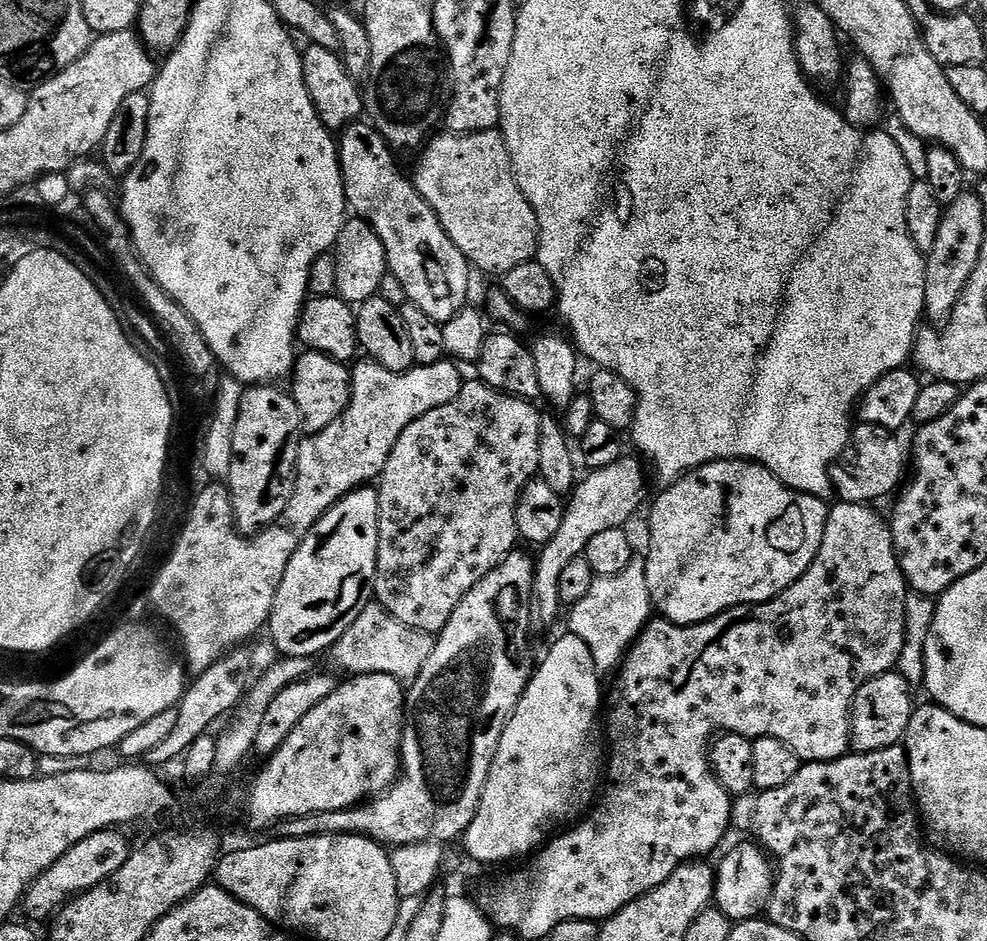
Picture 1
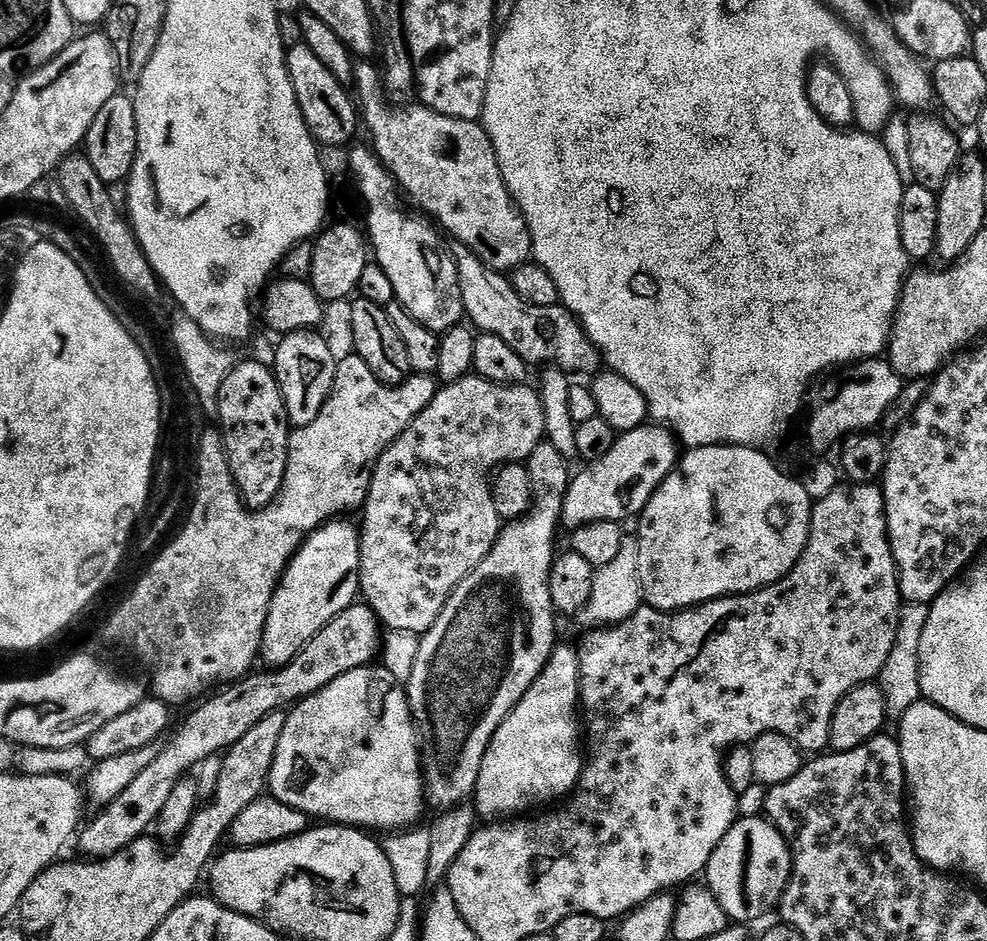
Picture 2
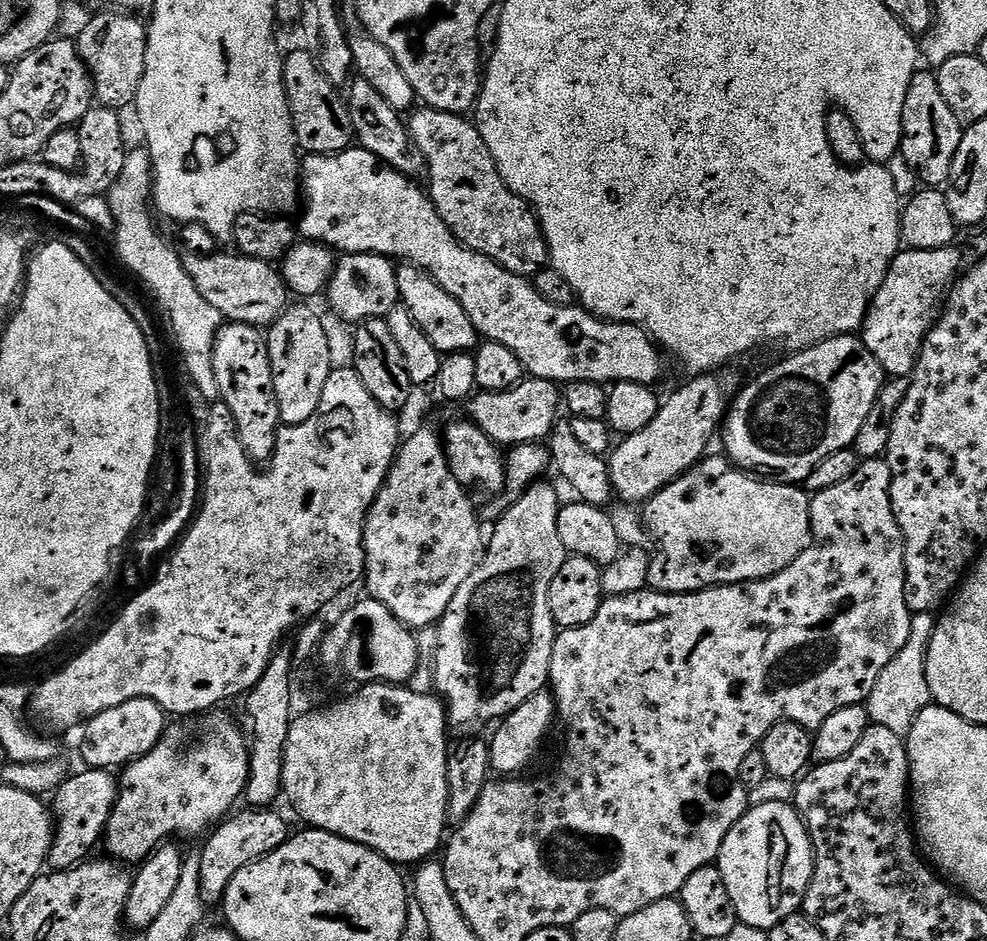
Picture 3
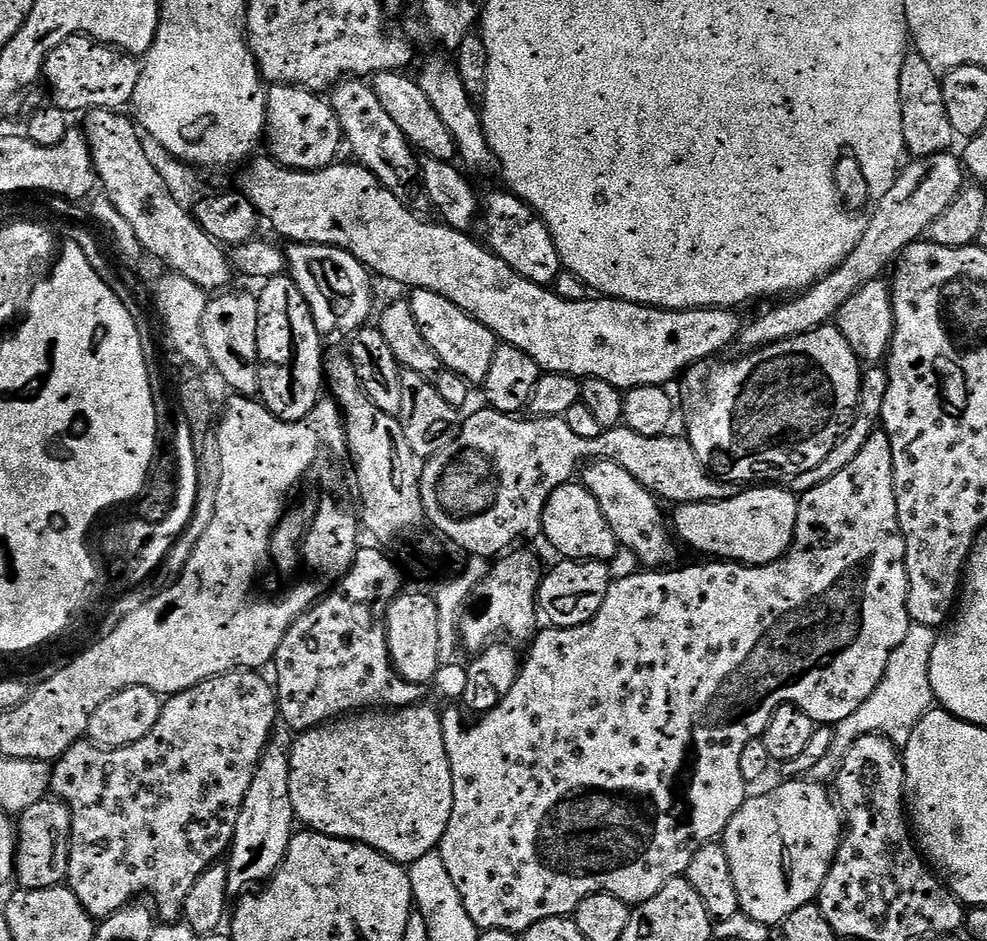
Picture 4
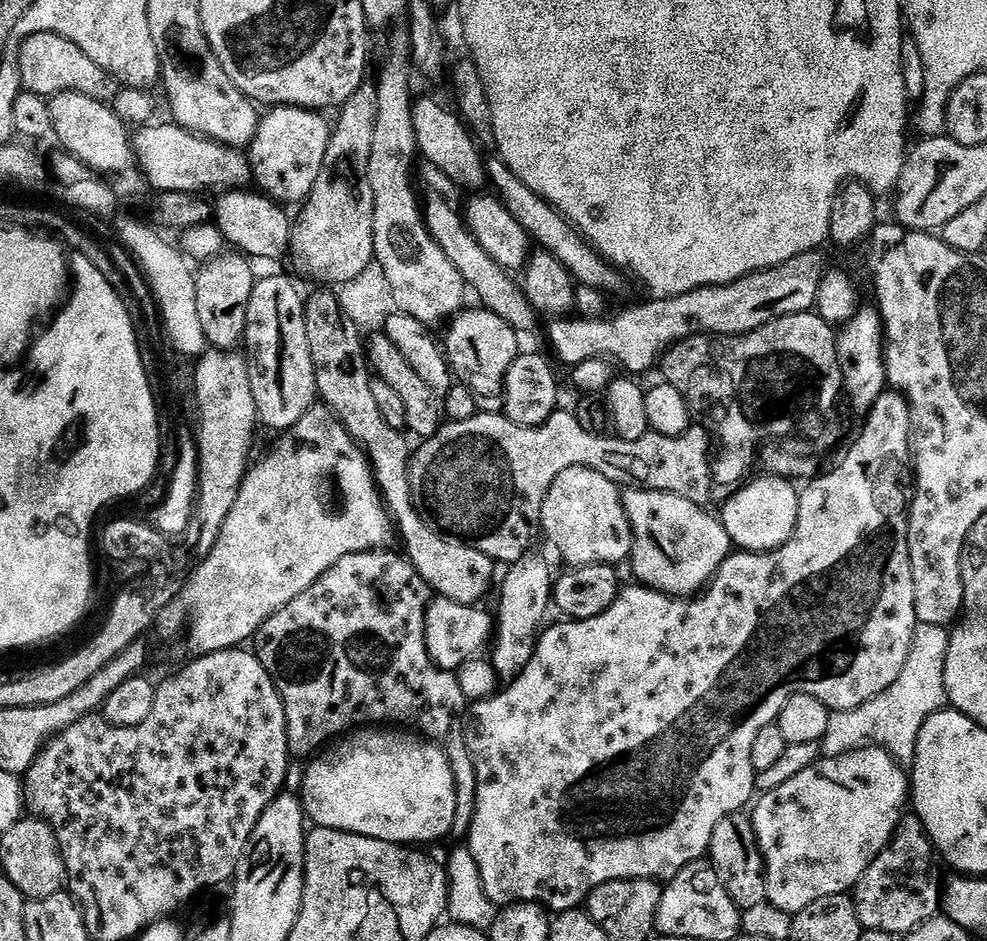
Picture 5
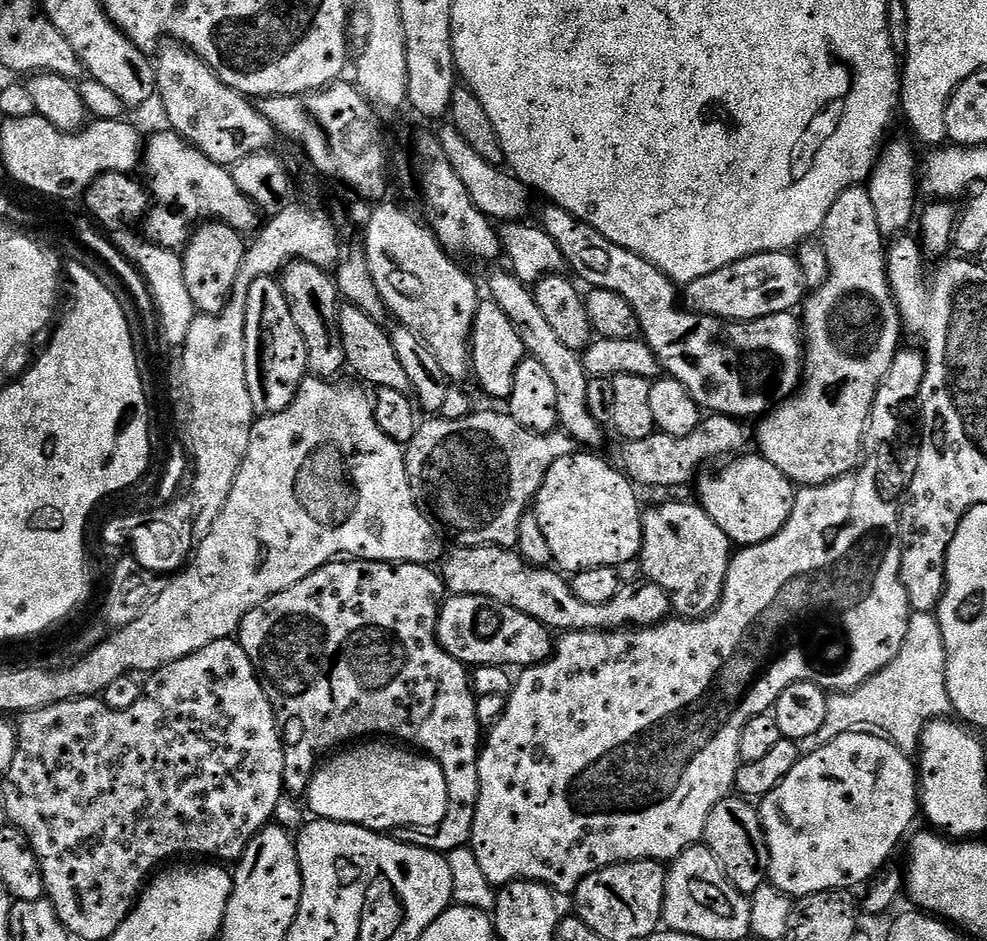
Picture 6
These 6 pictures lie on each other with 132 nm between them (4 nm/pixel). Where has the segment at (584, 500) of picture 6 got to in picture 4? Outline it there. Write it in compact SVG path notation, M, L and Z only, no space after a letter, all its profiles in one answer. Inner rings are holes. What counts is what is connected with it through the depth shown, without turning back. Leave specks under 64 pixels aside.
M580 482L563 484L554 490L554 494L550 494L544 507L542 536L543 539L548 539L566 560L610 562L618 551L617 535L602 512L598 498Z

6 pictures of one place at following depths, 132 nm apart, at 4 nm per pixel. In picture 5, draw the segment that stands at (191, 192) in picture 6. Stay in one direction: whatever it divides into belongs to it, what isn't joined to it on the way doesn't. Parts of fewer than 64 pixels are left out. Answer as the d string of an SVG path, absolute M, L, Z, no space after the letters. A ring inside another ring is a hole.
M230 190L214 204L214 223L227 243L251 259L278 260L291 251L292 220L277 201L267 195L250 194L248 190Z

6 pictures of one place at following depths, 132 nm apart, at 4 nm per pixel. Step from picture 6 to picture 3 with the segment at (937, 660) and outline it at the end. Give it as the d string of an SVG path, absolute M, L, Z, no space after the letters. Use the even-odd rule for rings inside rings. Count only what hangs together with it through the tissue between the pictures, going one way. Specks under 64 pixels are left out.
M917 612L913 615L910 638L906 638L906 646L902 646L890 666L882 670L878 682L874 682L874 690L868 695L866 707L872 724L881 724L886 726L886 730L894 730L894 734L907 737L918 714L922 714L922 710L933 703L930 682L926 678L926 658L936 622L937 617L932 612Z

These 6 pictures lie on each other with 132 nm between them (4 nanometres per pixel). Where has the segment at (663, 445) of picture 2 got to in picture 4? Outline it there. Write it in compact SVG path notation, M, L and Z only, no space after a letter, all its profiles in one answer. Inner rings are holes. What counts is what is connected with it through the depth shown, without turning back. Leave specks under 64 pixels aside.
M945 151L942 153L938 153L936 156L931 156L928 159L913 159L911 162L912 165L905 167L903 171L901 171L900 177L894 182L894 187L891 190L886 190L886 194L884 196L879 197L878 203L880 204L876 208L876 213L872 216L872 221L869 219L867 221L864 233L862 234L862 238L858 242L858 246L855 250L852 251L852 253L845 258L845 260L842 261L840 266L838 268L835 268L834 271L828 273L827 276L824 277L823 280L816 281L815 284L812 285L811 288L807 289L803 294L797 295L795 298L788 298L785 299L783 302L785 304L780 304L777 306L777 308L772 308L769 310L768 313L765 314L765 316L760 316L757 318L757 320L752 321L750 324L745 323L743 327L740 329L740 334L738 337L738 344L741 349L743 349L744 352L755 352L756 349L764 347L765 344L773 344L774 342L782 342L786 338L794 338L798 334L806 334L810 330L818 330L821 328L823 324L829 323L837 314L840 312L840 307L843 306L844 303L848 299L852 297L854 293L856 293L858 290L862 290L862 286L866 286L871 280L878 280L881 279L885 274L884 271L891 269L893 265L899 261L900 257L904 255L904 251L908 249L908 245L917 243L927 233L928 228L931 226L931 224L934 222L934 218L938 218L938 214L942 214L942 210L946 210L946 206L950 206L952 202L956 198L958 198L958 194L962 191L964 191L966 187L966 181L964 181L964 176L966 177L965 169L962 167L962 160L959 155L952 156L953 153L951 151Z

